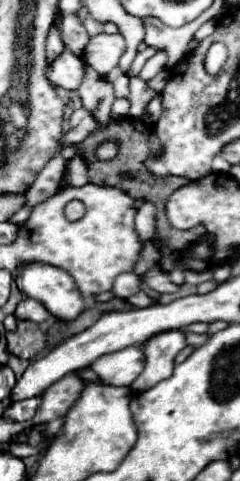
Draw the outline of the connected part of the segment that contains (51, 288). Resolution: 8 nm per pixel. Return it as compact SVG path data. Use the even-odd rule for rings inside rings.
M26 262L16 272L16 286L22 294L40 300L52 316L62 320L72 320L86 308L74 280L52 264Z

